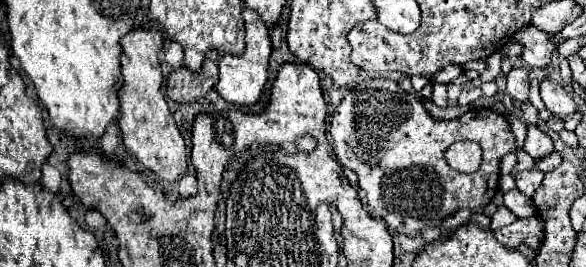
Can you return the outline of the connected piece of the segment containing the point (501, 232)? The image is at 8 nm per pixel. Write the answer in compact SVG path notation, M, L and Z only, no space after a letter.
M532 217L532 219L516 219L514 223L496 229L494 237L504 247L512 247L514 249L516 245L526 243L526 245L532 245L532 249L538 249L544 233L542 233L540 219Z

